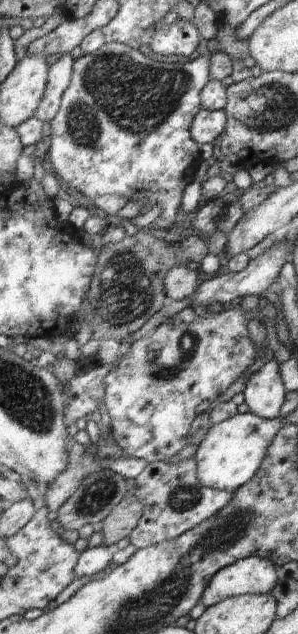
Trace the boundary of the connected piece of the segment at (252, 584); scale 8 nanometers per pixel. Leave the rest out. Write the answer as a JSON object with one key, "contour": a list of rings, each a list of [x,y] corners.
{"contour":[[[244,557],[211,576],[200,602],[209,607],[231,596],[269,593],[276,579],[275,566],[268,559]]]}

